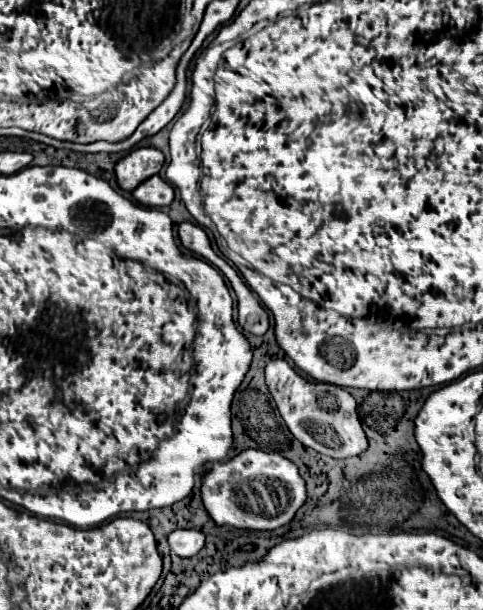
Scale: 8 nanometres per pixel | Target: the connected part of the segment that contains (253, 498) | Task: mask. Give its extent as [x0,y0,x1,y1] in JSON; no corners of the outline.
[200,447,306,531]

